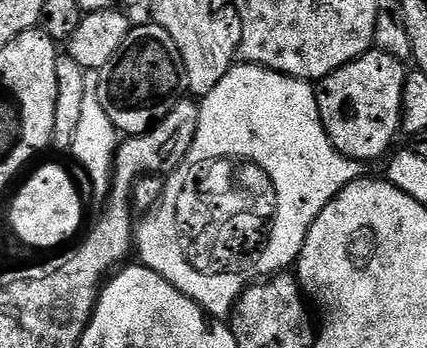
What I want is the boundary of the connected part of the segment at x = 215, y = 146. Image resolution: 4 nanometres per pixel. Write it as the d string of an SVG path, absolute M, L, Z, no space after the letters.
M242 62L236 63L230 70L225 74L225 78L221 78L221 82L217 82L217 86L213 86L213 90L208 96L202 97L201 103L199 104L199 125L197 126L197 134L195 135L197 146L192 146L192 150L197 150L195 154L199 154L201 160L197 160L197 168L199 168L199 182L201 182L201 212L199 214L205 214L205 222L193 230L193 232L185 232L185 238L183 238L183 254L193 254L195 252L195 246L203 246L203 244L209 244L209 240L217 240L215 234L217 230L223 232L225 228L251 228L253 234L245 234L243 232L243 240L245 240L245 248L243 248L243 256L247 254L255 254L259 256L259 272L249 272L247 266L239 268L239 270L221 270L221 272L213 272L213 280L207 278L207 276L201 276L197 274L195 270L191 270L185 262L185 258L159 258L159 232L161 228L155 224L155 222L145 222L140 219L137 224L137 231L135 233L135 244L137 245L137 256L141 261L143 267L153 270L157 274L161 274L161 278L165 278L173 285L177 290L181 290L181 294L185 294L195 304L199 305L208 316L212 318L227 318L234 313L235 303L238 302L240 296L246 288L251 287L252 284L262 281L264 278L270 278L276 274L282 273L284 270L296 263L299 259L299 251L301 246L305 242L305 238L309 234L309 230L313 226L313 222L317 218L317 214L321 214L321 210L325 210L325 206L329 206L329 202L333 199L341 189L345 186L349 186L358 179L361 175L361 168L363 168L360 161L349 159L345 154L341 154L333 146L333 142L329 138L329 134L325 130L323 125L323 119L319 113L319 97L316 89L312 87L306 80L297 80L294 76L286 76L280 72L274 72L272 68L262 68L256 64L245 64Z

